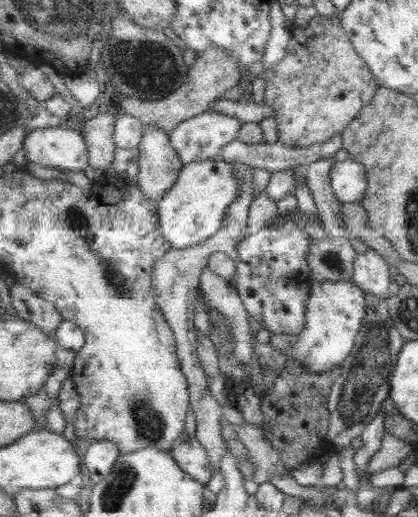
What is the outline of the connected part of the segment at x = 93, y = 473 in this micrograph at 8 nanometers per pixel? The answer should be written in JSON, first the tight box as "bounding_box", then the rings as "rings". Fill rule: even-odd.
{"bounding_box":[84,440,121,485],"rings":[[[104,440],[91,443],[84,457],[85,468],[93,485],[101,483],[112,474],[121,451],[114,442]]]}

